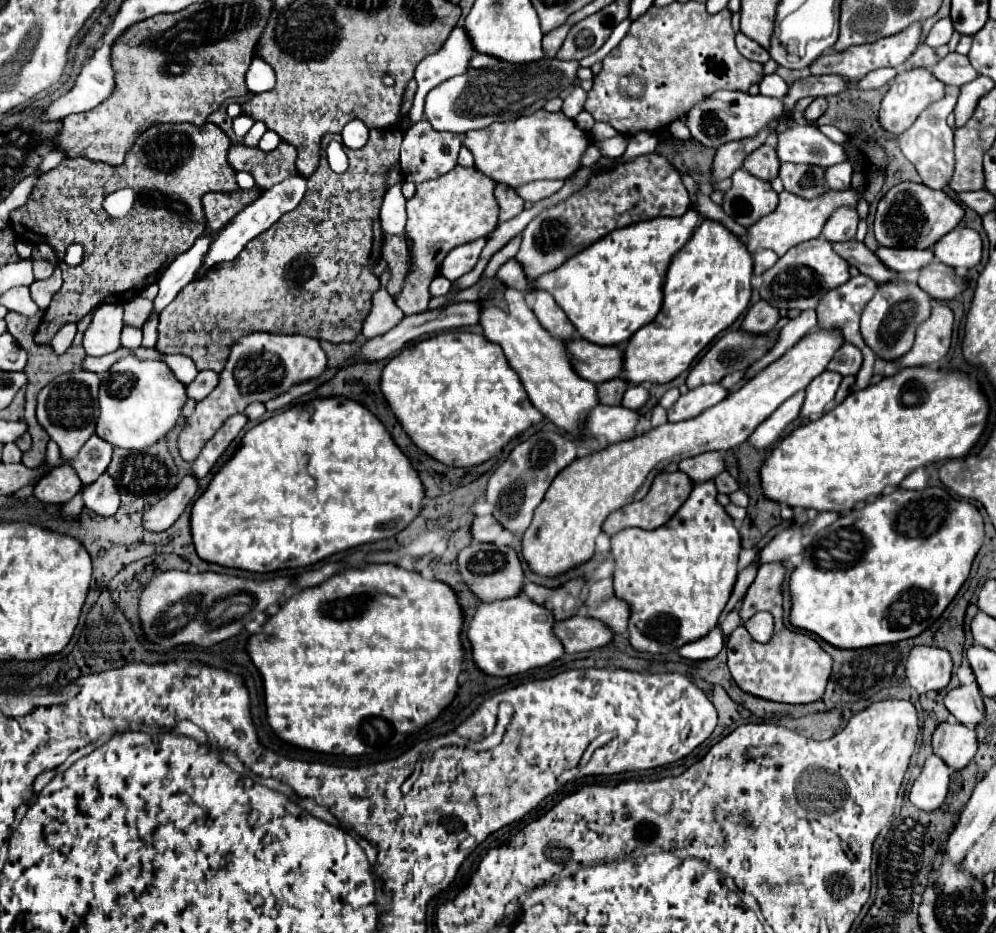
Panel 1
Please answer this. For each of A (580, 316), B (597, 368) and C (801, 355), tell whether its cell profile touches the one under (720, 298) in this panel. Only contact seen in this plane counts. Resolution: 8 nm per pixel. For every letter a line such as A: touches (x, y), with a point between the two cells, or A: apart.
A: touches (662, 289)
B: touches (623, 360)
C: apart

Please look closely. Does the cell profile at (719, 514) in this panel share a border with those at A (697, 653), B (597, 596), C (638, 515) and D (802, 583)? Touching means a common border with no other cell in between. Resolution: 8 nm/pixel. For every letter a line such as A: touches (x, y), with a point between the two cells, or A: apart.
A: touches (696, 639)
B: touches (627, 603)
C: touches (660, 525)
D: apart

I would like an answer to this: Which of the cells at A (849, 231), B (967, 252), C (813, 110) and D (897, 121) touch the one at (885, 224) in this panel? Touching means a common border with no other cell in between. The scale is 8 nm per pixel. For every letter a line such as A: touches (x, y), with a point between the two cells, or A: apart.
A: apart
B: touches (943, 236)
C: apart
D: apart

